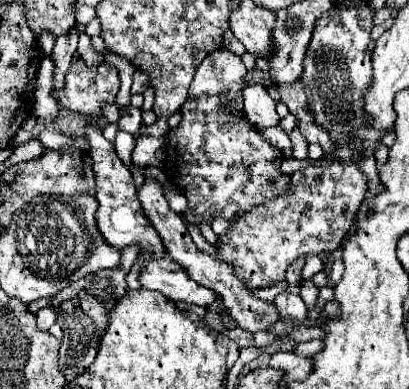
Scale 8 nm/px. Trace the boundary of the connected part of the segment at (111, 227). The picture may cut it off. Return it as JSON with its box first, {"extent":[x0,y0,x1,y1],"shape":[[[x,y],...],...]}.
{"extent":[86,125,166,259],"shape":[[[88,125],[86,127],[86,139],[88,139],[88,155],[92,159],[92,169],[96,175],[96,199],[100,203],[96,221],[102,237],[106,239],[108,245],[114,245],[116,249],[124,249],[130,245],[138,245],[142,251],[148,249],[154,259],[160,259],[166,255],[166,249],[162,245],[162,239],[158,237],[156,229],[150,225],[148,217],[142,213],[138,195],[136,195],[136,185],[132,179],[130,169],[120,161],[120,157],[114,151],[114,145],[104,139],[102,129],[98,125]]]}

